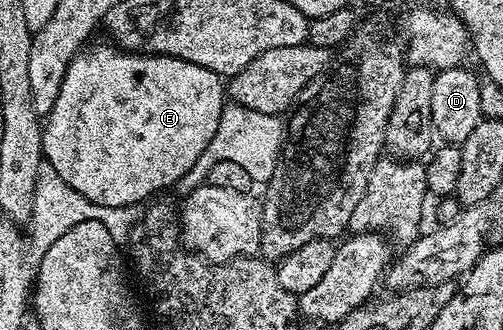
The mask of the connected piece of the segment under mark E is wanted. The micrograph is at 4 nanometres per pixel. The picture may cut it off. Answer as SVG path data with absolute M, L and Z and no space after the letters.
M110 42L93 44L83 47L64 74L64 82L60 86L56 106L52 106L50 115L44 120L42 154L45 163L50 164L52 170L56 170L56 174L60 174L60 178L64 178L64 182L68 182L68 186L72 186L72 190L76 190L76 194L84 194L84 198L109 208L138 206L141 205L141 200L147 199L146 201L149 201L154 198L149 198L149 196L154 196L157 192L164 191L165 188L167 190L173 189L174 183L180 178L184 178L184 174L188 174L188 170L192 170L196 158L200 158L200 154L204 154L204 146L208 146L208 142L212 142L212 134L216 134L216 126L220 126L224 107L224 80L212 70L201 68L192 62L184 62L180 58L116 50L115 45Z

